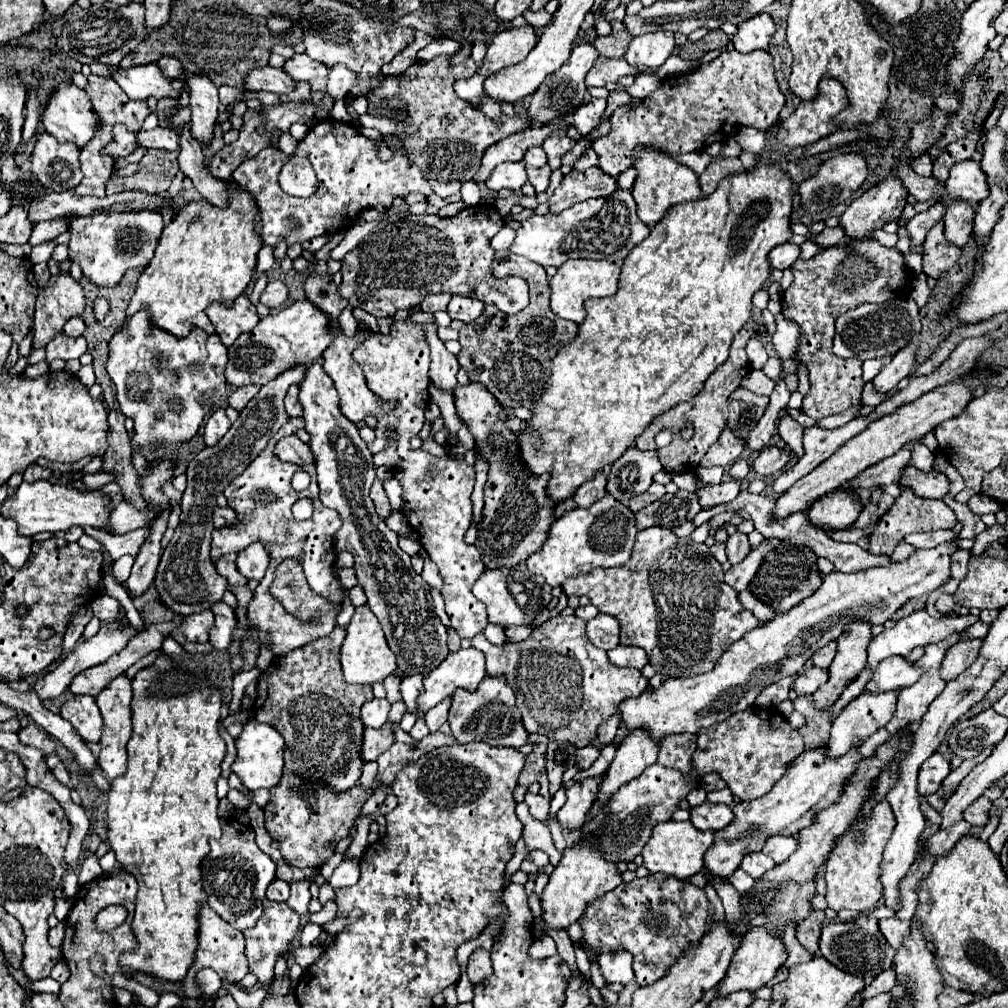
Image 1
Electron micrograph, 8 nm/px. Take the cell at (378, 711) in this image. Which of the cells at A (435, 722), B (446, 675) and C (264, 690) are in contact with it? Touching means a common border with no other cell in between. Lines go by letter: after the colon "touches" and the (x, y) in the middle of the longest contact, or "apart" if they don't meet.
A: apart
B: apart
C: touches (360, 712)

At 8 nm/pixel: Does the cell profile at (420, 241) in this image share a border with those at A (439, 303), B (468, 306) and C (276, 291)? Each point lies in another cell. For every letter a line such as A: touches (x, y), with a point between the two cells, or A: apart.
A: touches (435, 293)
B: touches (471, 297)
C: apart

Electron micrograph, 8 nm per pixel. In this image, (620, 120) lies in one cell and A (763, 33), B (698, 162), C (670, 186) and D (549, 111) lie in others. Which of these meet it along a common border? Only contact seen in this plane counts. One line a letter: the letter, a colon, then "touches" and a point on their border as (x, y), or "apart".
A: touches (750, 51)
B: touches (689, 152)
C: touches (656, 147)
D: apart

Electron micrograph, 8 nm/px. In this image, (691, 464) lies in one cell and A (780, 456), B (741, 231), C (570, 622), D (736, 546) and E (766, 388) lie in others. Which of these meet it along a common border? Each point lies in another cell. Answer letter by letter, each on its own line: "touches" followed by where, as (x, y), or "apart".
A: apart
B: touches (697, 392)
C: apart
D: apart
E: touches (743, 376)

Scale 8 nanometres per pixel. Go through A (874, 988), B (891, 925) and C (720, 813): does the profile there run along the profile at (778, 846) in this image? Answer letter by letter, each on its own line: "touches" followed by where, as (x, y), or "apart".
A: apart
B: apart
C: apart

